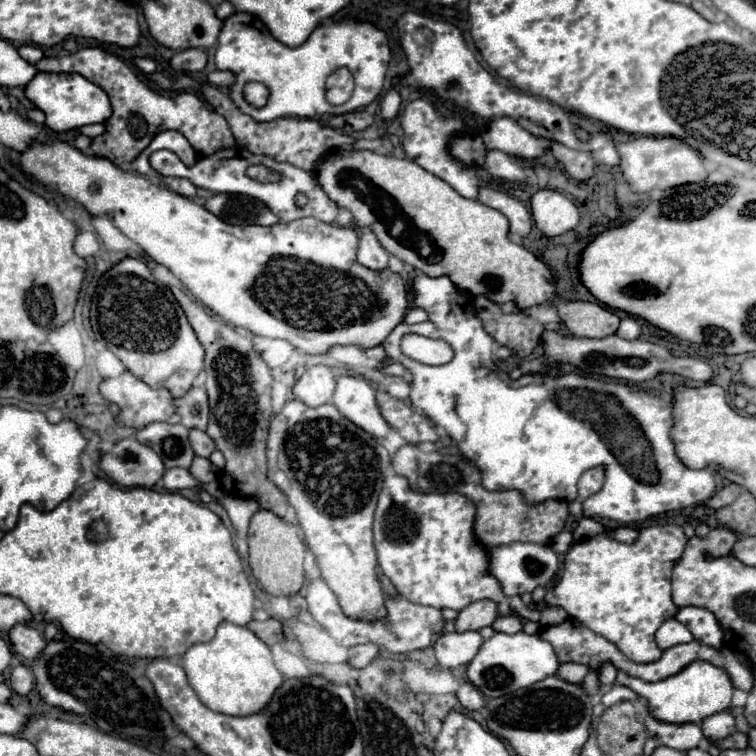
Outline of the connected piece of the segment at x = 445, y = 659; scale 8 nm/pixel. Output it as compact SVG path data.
M446 632L434 644L436 660L444 668L470 664L480 650L480 644L484 644L484 638L478 632Z

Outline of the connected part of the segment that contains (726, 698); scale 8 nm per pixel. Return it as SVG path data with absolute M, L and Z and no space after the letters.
M694 660L688 666L684 666L680 672L658 682L646 682L646 680L628 676L626 672L618 672L616 682L632 688L638 696L644 696L650 702L652 716L664 722L674 722L674 724L702 722L704 718L716 712L728 710L732 700L732 688L734 688L728 672L706 660Z

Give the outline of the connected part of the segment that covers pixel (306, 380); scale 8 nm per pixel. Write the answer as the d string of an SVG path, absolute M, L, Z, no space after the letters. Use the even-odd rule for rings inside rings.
M312 366L294 386L294 398L308 406L322 406L332 402L336 376L328 366Z

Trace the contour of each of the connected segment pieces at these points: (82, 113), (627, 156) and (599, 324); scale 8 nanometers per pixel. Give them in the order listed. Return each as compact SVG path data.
M36 74L36 78L26 86L26 98L46 114L46 126L54 132L66 132L86 124L106 122L108 116L112 116L112 106L106 92L90 80L84 80L84 76L76 74Z
M642 136L630 142L618 142L616 148L620 152L620 170L632 192L650 192L654 188L666 190L680 184L704 182L708 176L698 152L678 138Z
M556 300L556 310L568 332L578 338L606 338L616 334L620 326L620 318L600 304L584 300Z

